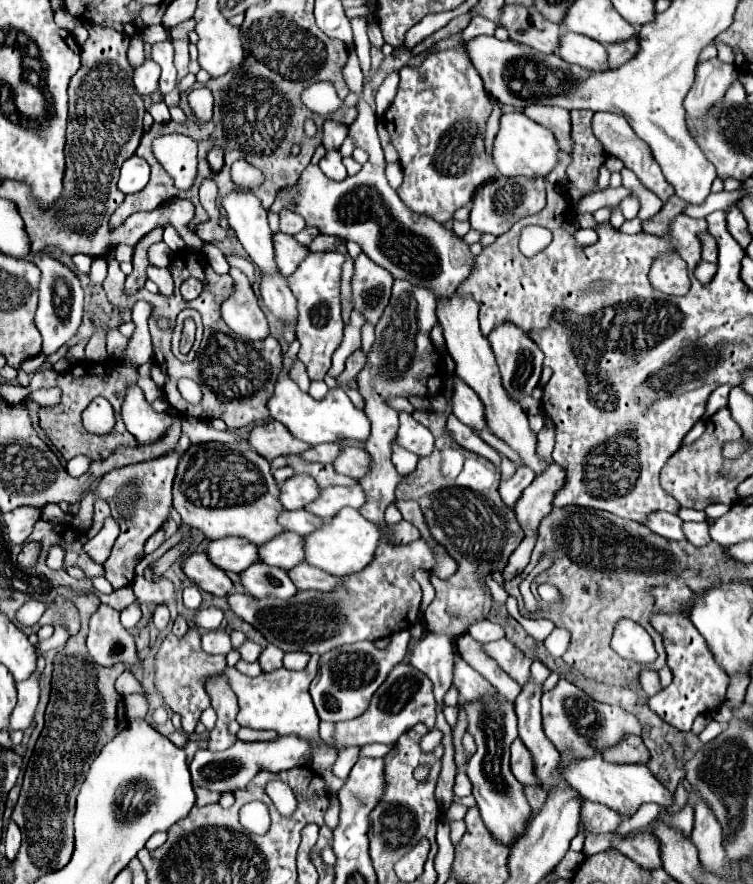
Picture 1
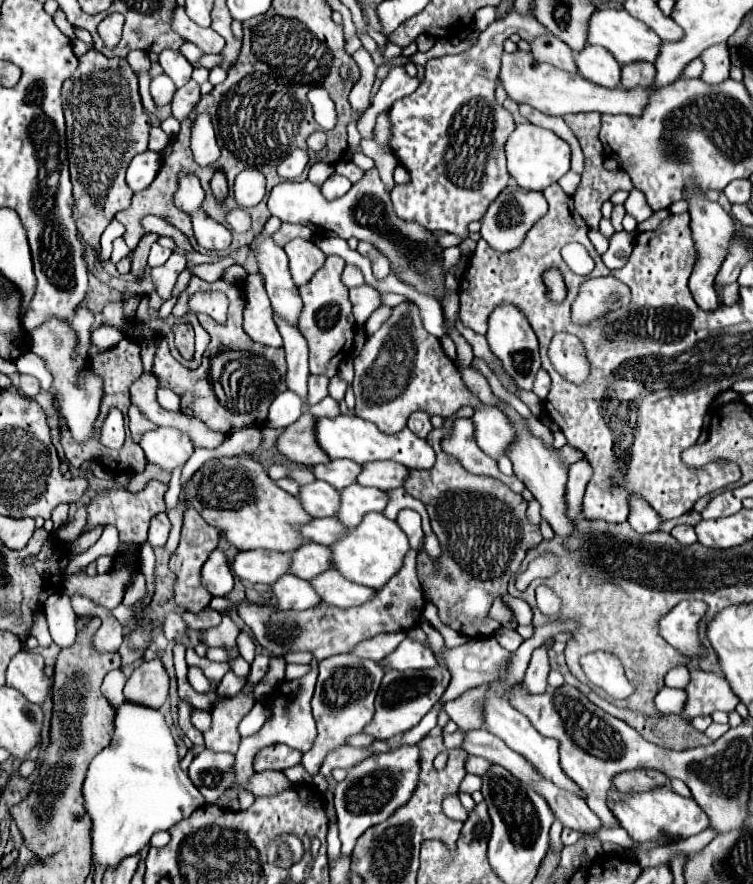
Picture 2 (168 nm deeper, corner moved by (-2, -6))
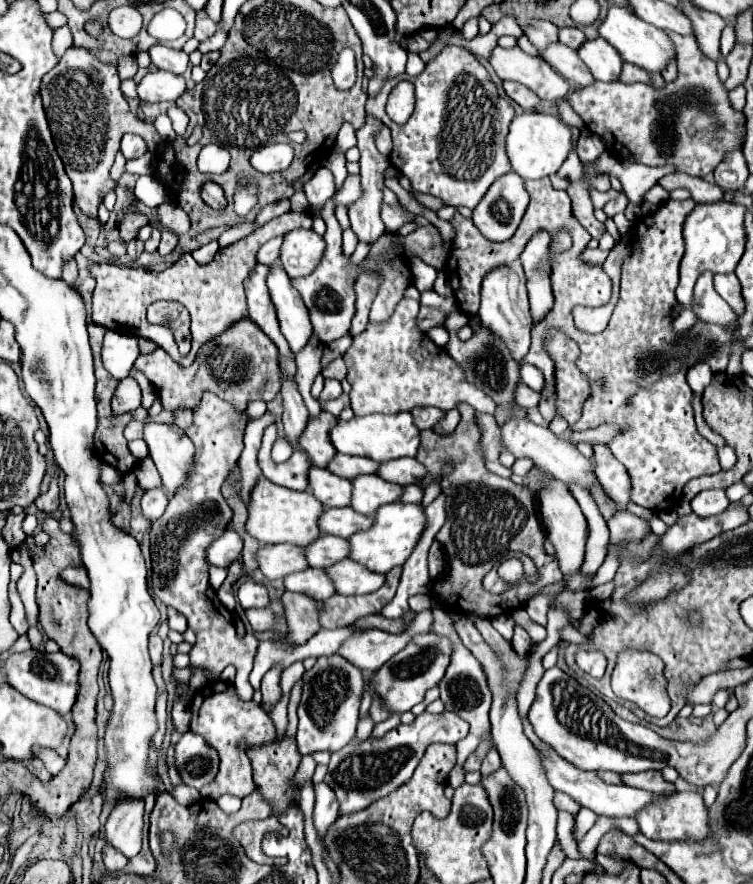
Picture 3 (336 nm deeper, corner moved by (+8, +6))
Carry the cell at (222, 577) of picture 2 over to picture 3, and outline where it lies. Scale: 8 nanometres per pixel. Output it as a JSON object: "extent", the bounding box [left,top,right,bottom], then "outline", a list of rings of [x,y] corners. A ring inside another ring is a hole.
{"extent":[208,529,242,567],"outline":[[[228,529],[220,539],[208,547],[208,563],[216,567],[228,567],[242,553],[242,539],[234,529]]]}

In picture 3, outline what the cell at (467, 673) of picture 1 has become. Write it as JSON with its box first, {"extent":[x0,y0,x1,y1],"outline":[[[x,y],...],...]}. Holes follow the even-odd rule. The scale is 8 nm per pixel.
{"extent":[542,753,654,817],"outline":[[[556,753],[542,755],[542,765],[548,777],[548,783],[562,793],[568,793],[576,803],[580,803],[582,807],[592,809],[596,815],[608,815],[608,817],[636,817],[638,811],[644,809],[644,805],[648,807],[654,801],[654,795],[644,791],[644,789],[634,789],[628,785],[608,785],[604,781],[600,781],[596,777],[596,773],[592,771],[580,771],[574,765],[570,765],[568,761],[562,761]]]}

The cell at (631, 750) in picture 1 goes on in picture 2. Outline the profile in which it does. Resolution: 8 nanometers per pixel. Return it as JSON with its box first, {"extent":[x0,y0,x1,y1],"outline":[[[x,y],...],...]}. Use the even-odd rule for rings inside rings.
{"extent":[612,769,668,791],"outline":[[[656,769],[624,771],[612,779],[612,785],[618,791],[642,791],[642,789],[650,789],[650,787],[660,787],[664,783],[668,783],[668,777]]]}

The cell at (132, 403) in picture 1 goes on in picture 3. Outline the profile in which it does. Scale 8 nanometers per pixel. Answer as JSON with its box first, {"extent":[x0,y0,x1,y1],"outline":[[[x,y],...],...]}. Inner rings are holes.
{"extent":[144,423,194,497],"outline":[[[146,423],[144,441],[148,443],[150,457],[158,467],[166,493],[172,497],[188,477],[194,463],[194,443],[176,425]]]}

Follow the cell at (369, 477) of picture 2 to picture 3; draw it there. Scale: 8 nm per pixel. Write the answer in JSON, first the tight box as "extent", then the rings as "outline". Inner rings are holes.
{"extent":[378,459,428,485],"outline":[[[392,459],[380,465],[378,475],[382,479],[388,479],[390,483],[398,483],[398,485],[412,485],[412,483],[420,483],[428,471],[422,463],[418,463],[416,459]]]}

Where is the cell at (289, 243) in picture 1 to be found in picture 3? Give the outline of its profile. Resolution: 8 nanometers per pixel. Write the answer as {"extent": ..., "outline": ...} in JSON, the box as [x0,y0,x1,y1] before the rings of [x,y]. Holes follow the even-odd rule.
{"extent":[282,229,326,277],"outline":[[[296,229],[286,233],[282,245],[282,267],[290,277],[304,277],[310,275],[318,263],[322,261],[326,243],[324,239],[312,229]]]}

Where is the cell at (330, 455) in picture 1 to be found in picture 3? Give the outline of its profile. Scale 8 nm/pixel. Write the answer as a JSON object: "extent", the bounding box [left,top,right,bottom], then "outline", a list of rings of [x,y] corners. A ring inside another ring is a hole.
{"extent":[328,453,378,479],"outline":[[[338,453],[332,463],[328,465],[328,471],[344,477],[344,479],[354,479],[358,475],[374,475],[378,473],[378,465],[372,459],[366,457],[352,457],[352,455],[342,455]]]}

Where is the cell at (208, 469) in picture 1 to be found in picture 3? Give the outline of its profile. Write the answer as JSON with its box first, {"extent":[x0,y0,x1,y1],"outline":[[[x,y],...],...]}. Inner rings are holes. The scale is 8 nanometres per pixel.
{"extent":[246,477,324,545],"outline":[[[260,477],[248,505],[246,531],[262,545],[274,545],[274,543],[310,545],[316,537],[320,537],[318,519],[322,513],[324,505],[310,491],[290,491],[270,483],[266,477]]]}

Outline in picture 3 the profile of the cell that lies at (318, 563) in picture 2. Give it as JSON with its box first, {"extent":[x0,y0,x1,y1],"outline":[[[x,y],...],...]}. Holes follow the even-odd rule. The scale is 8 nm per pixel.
{"extent":[306,535,350,567],"outline":[[[322,535],[314,543],[306,547],[306,557],[310,567],[330,567],[338,561],[344,561],[350,555],[350,543],[348,539],[334,537],[334,535]]]}

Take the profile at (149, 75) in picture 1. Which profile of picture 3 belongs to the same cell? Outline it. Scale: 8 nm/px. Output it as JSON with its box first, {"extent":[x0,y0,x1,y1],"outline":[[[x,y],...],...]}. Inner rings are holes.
{"extent":[138,69,186,103],"outline":[[[160,69],[148,71],[148,75],[138,85],[138,97],[146,103],[174,103],[186,91],[186,81],[182,75],[164,73]]]}

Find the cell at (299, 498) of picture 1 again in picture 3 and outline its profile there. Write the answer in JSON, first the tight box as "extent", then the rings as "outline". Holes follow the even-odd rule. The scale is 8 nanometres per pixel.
{"extent":[310,469,352,507],"outline":[[[310,469],[310,493],[326,507],[348,507],[352,499],[352,481],[330,473],[328,469]]]}

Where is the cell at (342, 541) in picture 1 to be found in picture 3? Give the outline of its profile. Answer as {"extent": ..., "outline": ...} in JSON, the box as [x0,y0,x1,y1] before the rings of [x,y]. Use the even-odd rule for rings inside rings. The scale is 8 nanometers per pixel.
{"extent":[350,503,426,573],"outline":[[[388,503],[378,509],[374,515],[374,525],[368,531],[360,531],[350,541],[350,559],[362,563],[370,571],[388,573],[396,565],[404,565],[418,545],[422,531],[426,529],[426,513],[420,503]]]}

